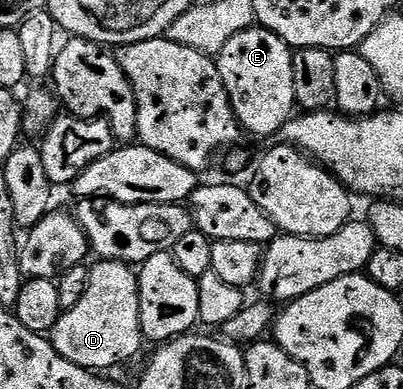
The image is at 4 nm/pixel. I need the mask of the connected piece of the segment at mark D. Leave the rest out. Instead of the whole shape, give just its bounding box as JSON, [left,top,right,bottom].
[51,260,143,372]

